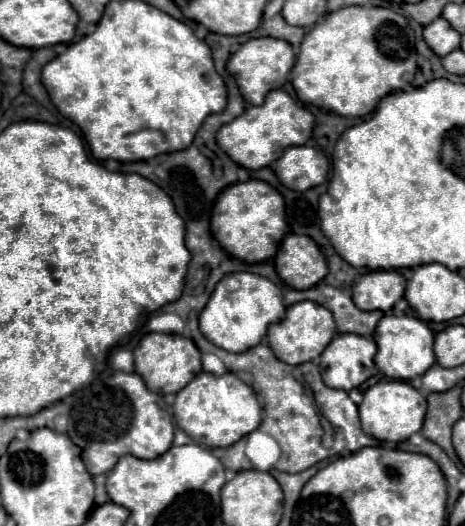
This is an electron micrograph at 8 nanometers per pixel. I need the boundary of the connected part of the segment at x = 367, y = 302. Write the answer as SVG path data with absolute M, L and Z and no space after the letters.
M396 270L366 272L352 288L354 304L360 310L390 312L392 306L404 296L406 278Z

